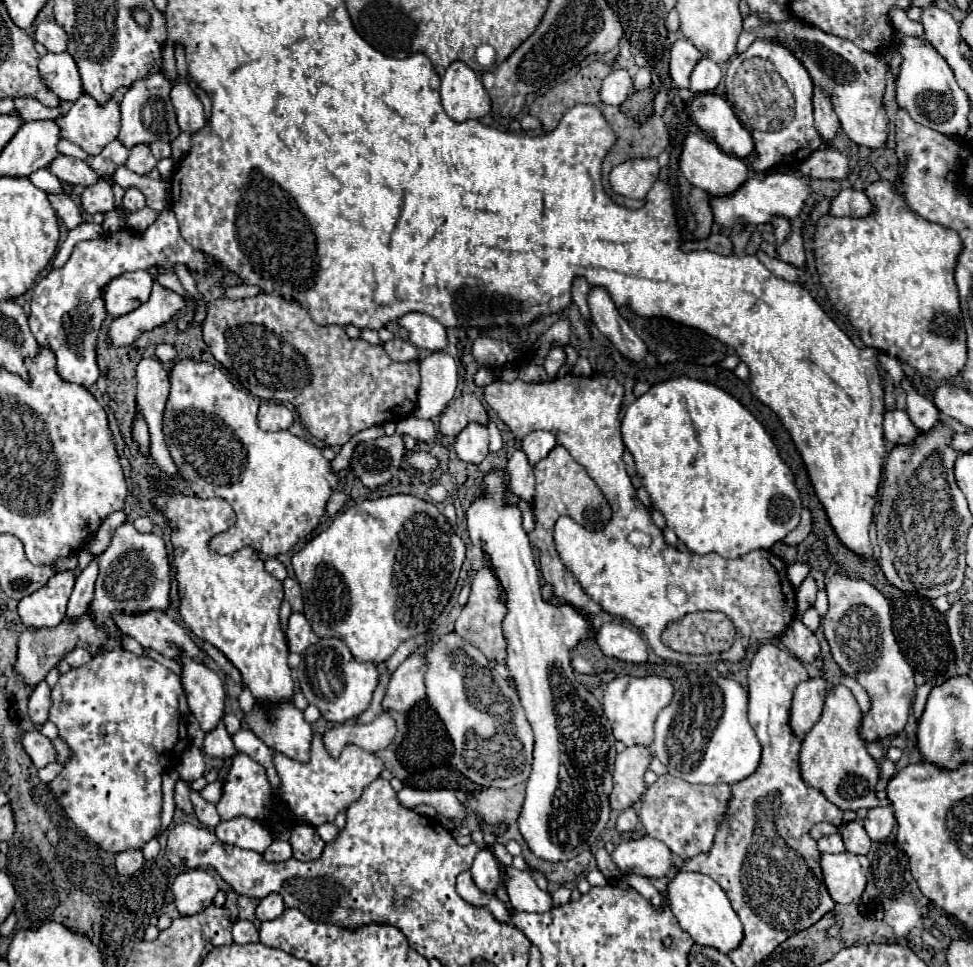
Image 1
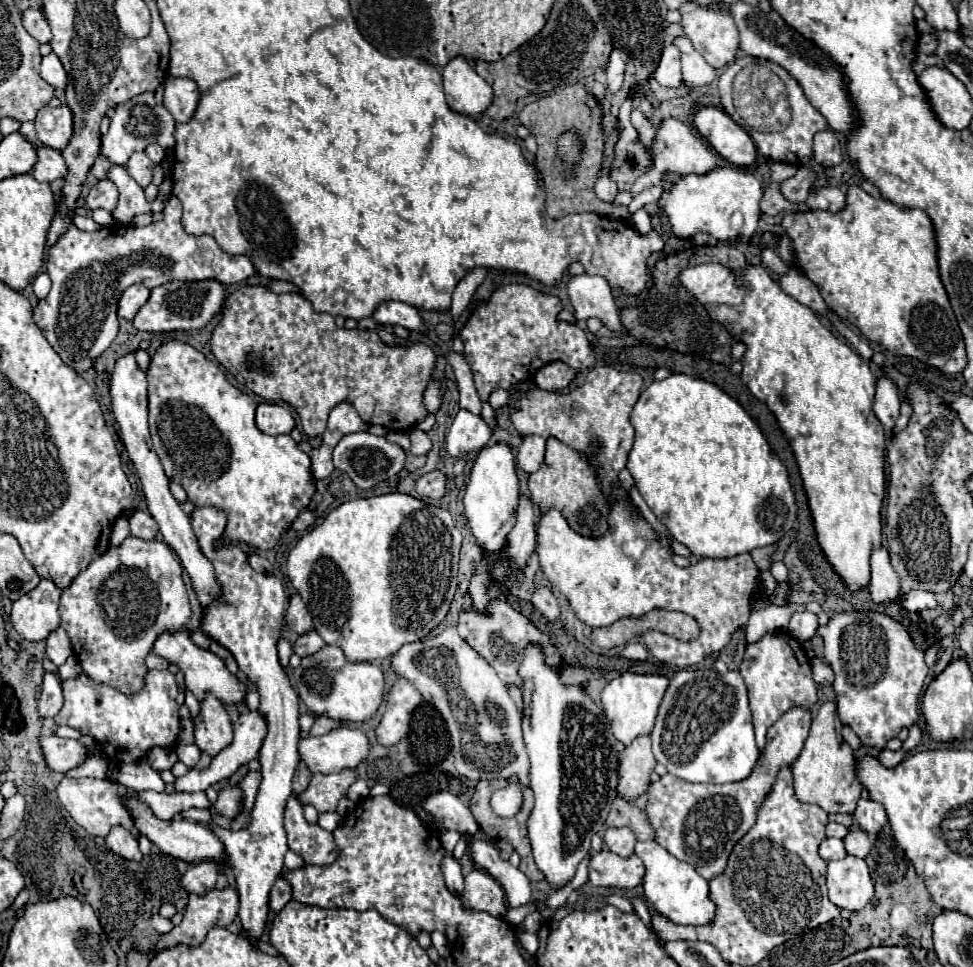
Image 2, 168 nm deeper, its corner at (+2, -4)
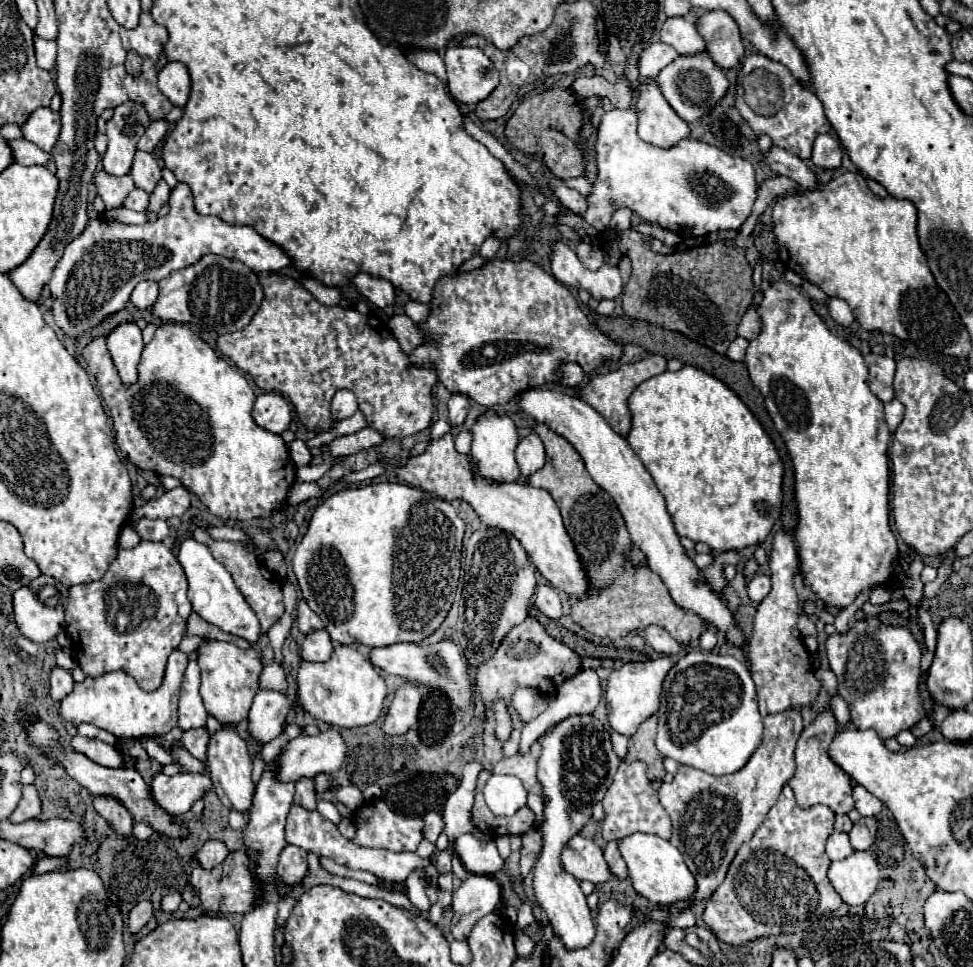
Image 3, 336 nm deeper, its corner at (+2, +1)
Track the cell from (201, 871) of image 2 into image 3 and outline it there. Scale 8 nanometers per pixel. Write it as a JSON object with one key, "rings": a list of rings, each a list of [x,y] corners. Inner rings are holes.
{"rings":[[[205,842],[205,846],[197,852],[197,860],[205,870],[215,868],[217,864],[221,864],[227,858],[227,848],[223,842]]]}

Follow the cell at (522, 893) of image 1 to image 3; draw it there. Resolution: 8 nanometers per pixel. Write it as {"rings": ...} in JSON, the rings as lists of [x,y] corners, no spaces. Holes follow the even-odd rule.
{"rings":[[[463,834],[453,844],[455,854],[461,858],[465,870],[473,874],[507,872],[507,862],[499,856],[493,840],[479,840],[473,834]]]}

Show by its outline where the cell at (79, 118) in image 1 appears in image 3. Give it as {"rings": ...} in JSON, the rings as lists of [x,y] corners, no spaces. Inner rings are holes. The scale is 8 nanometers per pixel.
{"rings":[[[39,108],[23,124],[23,138],[51,152],[59,138],[59,130],[61,130],[61,114],[53,112],[51,108]]]}

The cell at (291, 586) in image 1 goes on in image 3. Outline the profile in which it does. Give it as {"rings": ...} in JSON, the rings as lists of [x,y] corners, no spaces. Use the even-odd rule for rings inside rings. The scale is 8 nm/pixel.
{"rings":[[[305,600],[297,602],[297,628],[301,630],[301,634],[309,634],[313,630],[323,628],[323,622],[319,620],[319,616],[315,612],[309,610]]]}

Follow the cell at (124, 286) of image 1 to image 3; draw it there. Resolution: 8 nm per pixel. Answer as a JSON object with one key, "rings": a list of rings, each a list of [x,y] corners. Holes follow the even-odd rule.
{"rings":[[[141,282],[135,286],[135,290],[131,294],[131,304],[139,310],[147,310],[153,306],[157,296],[159,296],[159,290],[157,290],[155,282]]]}

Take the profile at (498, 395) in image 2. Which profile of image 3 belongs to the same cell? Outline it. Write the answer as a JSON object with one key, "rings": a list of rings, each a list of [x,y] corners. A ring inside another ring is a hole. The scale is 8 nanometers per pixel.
{"rings":[[[453,394],[453,398],[449,400],[449,422],[451,422],[451,426],[461,428],[465,424],[469,410],[471,410],[469,398],[463,394]]]}

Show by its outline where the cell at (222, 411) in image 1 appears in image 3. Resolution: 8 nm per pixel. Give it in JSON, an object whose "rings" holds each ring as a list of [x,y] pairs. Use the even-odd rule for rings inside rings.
{"rings":[[[167,322],[167,324],[161,324],[153,336],[153,340],[145,346],[143,350],[143,356],[141,356],[141,362],[139,362],[139,382],[133,384],[131,388],[125,388],[119,380],[119,374],[113,366],[113,360],[111,360],[111,354],[105,346],[105,338],[97,338],[93,340],[85,350],[83,350],[83,356],[97,380],[97,388],[105,400],[105,404],[109,406],[111,410],[111,418],[113,418],[113,424],[115,424],[115,442],[117,446],[121,448],[121,452],[127,454],[129,462],[133,462],[135,466],[143,468],[143,470],[153,470],[157,474],[163,474],[163,476],[173,476],[177,480],[181,480],[181,484],[191,490],[207,508],[211,514],[223,518],[223,520],[251,520],[251,518],[271,518],[275,512],[281,510],[281,506],[287,502],[287,494],[291,490],[291,486],[295,484],[295,466],[289,458],[289,450],[287,450],[287,444],[283,442],[283,438],[279,434],[271,434],[269,430],[263,430],[255,424],[253,416],[251,416],[251,408],[253,408],[253,402],[255,402],[255,392],[253,388],[249,386],[249,382],[245,380],[245,376],[235,370],[233,366],[227,364],[225,358],[219,358],[215,354],[215,350],[203,342],[199,336],[195,336],[185,324],[173,324],[173,322]]]}

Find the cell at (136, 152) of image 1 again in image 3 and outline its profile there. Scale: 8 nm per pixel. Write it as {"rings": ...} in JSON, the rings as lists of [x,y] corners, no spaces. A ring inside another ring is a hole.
{"rings":[[[137,150],[129,174],[131,174],[137,188],[143,188],[145,192],[151,194],[157,180],[161,178],[161,168],[159,168],[159,164],[155,162],[155,158],[149,152]]]}

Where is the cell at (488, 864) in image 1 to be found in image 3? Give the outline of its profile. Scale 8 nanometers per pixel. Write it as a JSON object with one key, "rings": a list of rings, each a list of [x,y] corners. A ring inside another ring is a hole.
{"rings":[[[467,874],[467,878],[453,892],[453,920],[451,934],[455,940],[465,940],[473,924],[485,914],[493,912],[501,902],[501,886],[493,876]]]}

